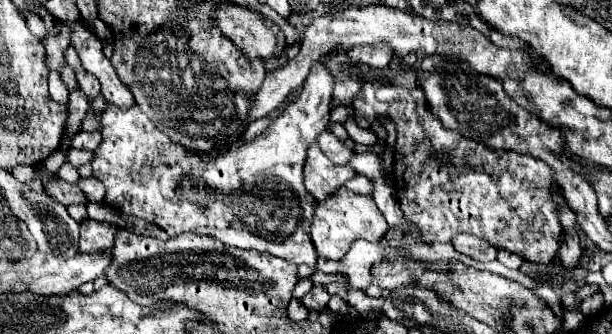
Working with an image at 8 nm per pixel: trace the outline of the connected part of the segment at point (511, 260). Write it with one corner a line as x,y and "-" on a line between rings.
496,248
496,252
498,252
498,262
500,262
500,264
504,264
504,266
508,266
508,268
514,268
514,270
520,268
520,262
522,262
520,255
506,252
506,250
502,250
502,248

